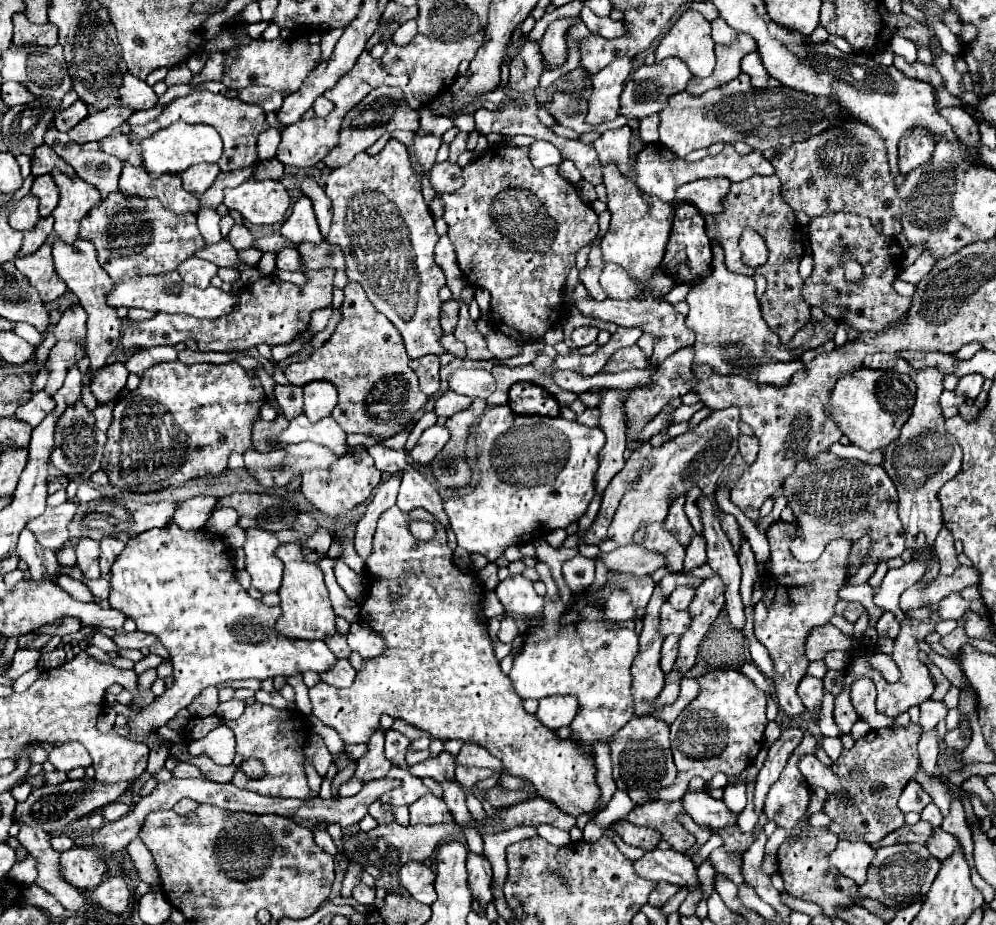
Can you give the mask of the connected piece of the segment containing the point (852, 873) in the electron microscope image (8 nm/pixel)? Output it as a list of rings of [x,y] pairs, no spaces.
[[[838,841],[838,847],[828,855],[830,865],[834,865],[844,877],[854,879],[858,885],[866,881],[868,865],[872,863],[876,851],[862,841]]]

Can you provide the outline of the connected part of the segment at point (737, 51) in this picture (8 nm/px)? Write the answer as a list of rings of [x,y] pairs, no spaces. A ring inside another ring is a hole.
[[[740,33],[734,43],[716,45],[714,51],[716,51],[716,69],[714,69],[714,73],[710,77],[704,77],[704,79],[692,77],[690,85],[686,87],[688,93],[706,93],[708,89],[720,87],[720,85],[736,79],[740,75],[742,57],[750,51],[756,51],[756,45],[754,45],[754,41],[750,41],[750,37]]]

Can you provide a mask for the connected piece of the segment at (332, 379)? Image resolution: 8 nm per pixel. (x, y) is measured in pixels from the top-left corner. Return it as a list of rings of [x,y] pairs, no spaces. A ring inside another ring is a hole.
[[[346,285],[340,311],[342,319],[334,335],[306,361],[286,367],[284,377],[288,383],[304,387],[304,415],[312,423],[328,417],[336,407],[332,417],[346,433],[372,435],[384,441],[400,433],[412,421],[414,413],[426,405],[428,397],[420,391],[418,377],[414,369],[410,369],[410,357],[402,345],[402,337],[398,337],[394,325],[370,305],[362,285]],[[304,381],[312,383],[304,385]]]

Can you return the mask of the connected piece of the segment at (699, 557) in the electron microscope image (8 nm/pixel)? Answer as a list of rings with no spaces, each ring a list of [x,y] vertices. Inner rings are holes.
[[[694,533],[690,545],[686,547],[686,559],[684,559],[684,569],[694,569],[706,563],[706,541],[702,535]]]

